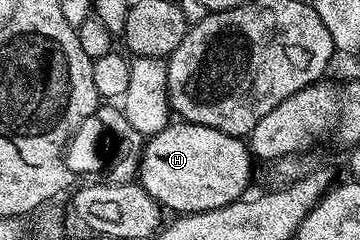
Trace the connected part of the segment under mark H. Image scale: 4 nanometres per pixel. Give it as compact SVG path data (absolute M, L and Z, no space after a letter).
M179 119L146 138L137 177L164 210L172 209L175 215L200 213L225 207L248 192L251 161L253 154L244 138Z

